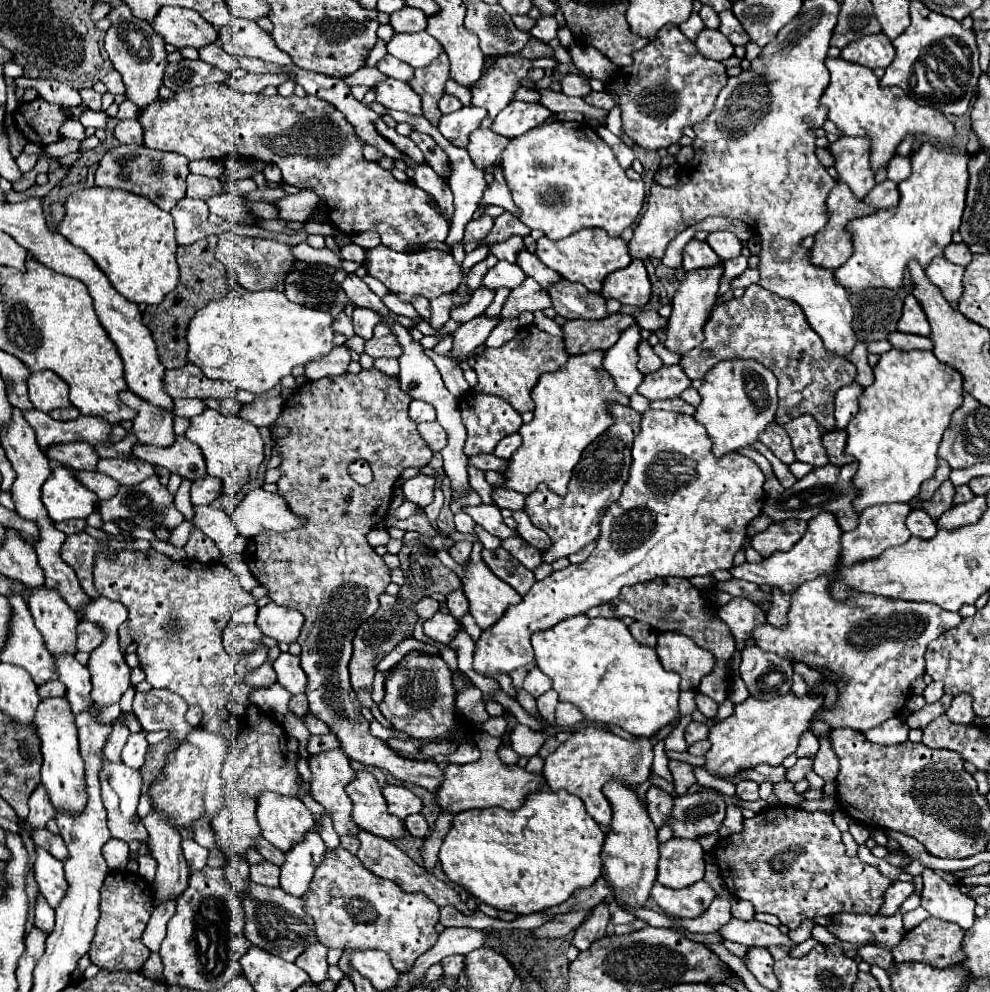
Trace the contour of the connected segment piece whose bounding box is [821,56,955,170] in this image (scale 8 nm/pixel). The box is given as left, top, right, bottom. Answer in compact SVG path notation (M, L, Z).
M829 56L825 58L825 66L831 72L831 80L821 96L821 102L829 108L829 120L835 122L845 136L871 136L873 170L879 170L893 158L895 148L907 134L931 134L939 138L941 144L947 144L947 140L953 138L953 124L941 112L931 106L917 104L899 86L881 88L879 78L871 68Z

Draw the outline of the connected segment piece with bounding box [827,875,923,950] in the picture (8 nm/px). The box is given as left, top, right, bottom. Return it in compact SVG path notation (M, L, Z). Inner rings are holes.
M921 875L913 876L915 880L915 891L897 910L897 914L893 916L869 916L869 914L849 914L849 912L841 912L841 914L831 914L829 916L829 924L827 930L837 936L843 942L851 942L851 944L859 944L859 942L875 942L881 948L891 950L893 946L897 946L903 940L903 914L909 910L915 910L920 906L920 893L923 889Z

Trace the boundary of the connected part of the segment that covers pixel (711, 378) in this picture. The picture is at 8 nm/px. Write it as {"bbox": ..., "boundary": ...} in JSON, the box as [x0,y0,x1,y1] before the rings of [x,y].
{"bbox":[695,360,777,456],"boundary":[[[721,360],[717,362],[703,378],[703,386],[699,388],[701,404],[697,406],[695,420],[705,426],[709,438],[713,440],[713,454],[725,456],[729,452],[735,452],[737,448],[751,446],[751,442],[757,440],[757,436],[767,428],[767,424],[773,422],[775,410],[777,410],[777,378],[769,368],[763,364],[757,364],[755,360]]]}

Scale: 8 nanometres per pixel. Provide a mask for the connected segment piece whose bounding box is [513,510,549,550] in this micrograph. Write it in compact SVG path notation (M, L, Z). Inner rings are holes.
M523 510L513 512L513 518L515 518L515 522L517 522L517 532L519 532L519 536L521 536L525 542L533 544L535 548L545 550L545 546L549 544L549 536L545 536L543 530L535 528L535 526L531 524L529 516L527 516Z

